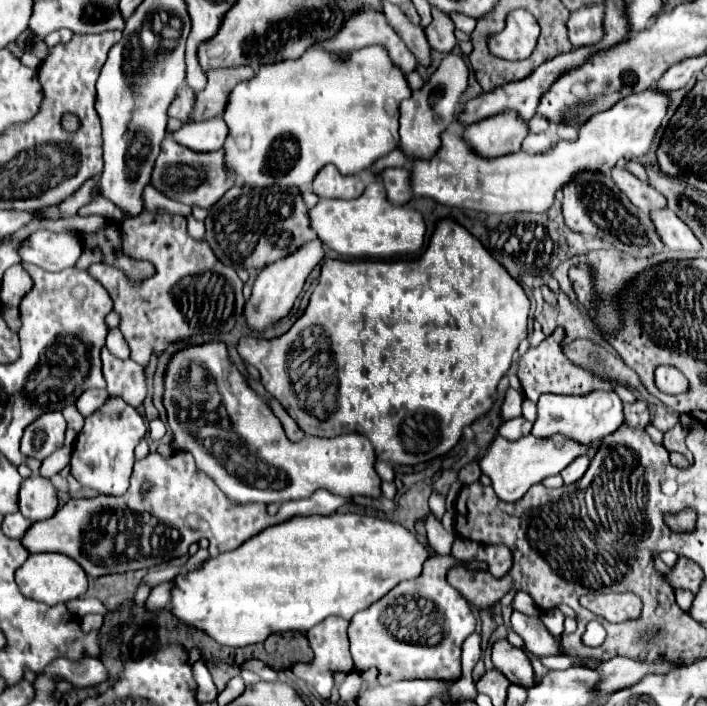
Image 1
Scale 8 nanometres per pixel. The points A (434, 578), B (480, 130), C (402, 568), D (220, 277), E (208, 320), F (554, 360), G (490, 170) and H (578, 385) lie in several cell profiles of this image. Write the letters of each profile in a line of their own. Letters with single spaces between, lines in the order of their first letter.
A
B
C
D E
F H
G

